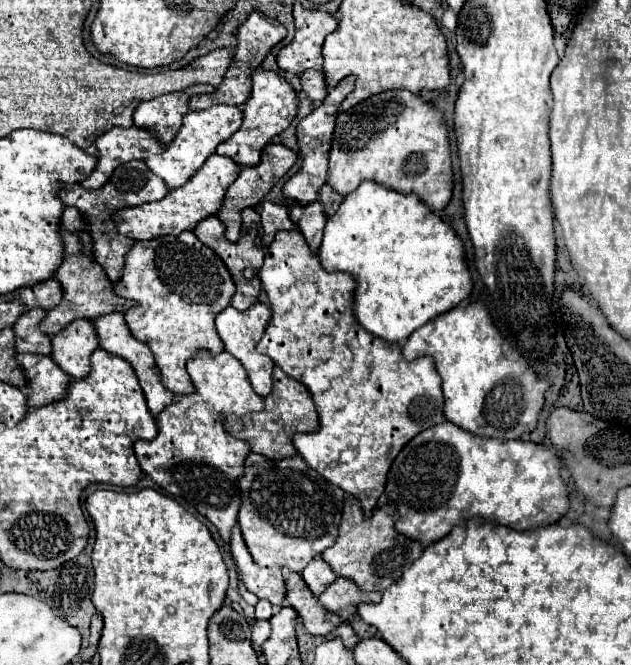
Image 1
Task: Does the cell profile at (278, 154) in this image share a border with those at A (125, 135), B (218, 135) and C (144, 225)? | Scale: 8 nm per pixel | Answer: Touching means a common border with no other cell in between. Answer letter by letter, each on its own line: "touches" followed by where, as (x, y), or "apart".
A: apart
B: apart
C: touches (227, 190)

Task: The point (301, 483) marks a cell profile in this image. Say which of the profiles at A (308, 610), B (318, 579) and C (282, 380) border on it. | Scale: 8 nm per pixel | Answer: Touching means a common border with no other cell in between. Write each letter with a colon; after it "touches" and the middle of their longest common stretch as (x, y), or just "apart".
A: touches (284, 579)
B: touches (309, 562)
C: touches (271, 458)

